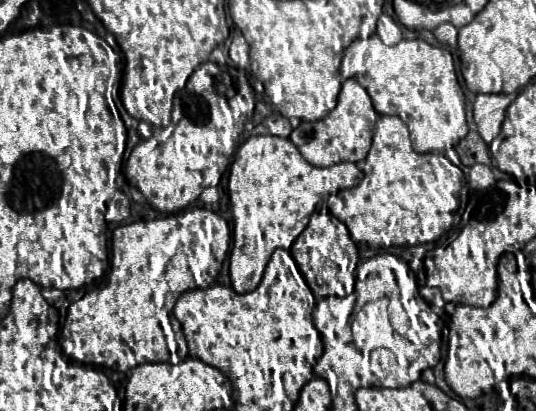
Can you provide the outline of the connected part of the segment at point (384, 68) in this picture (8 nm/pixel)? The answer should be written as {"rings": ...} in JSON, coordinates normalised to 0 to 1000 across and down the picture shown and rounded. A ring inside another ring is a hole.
{"rings":[[[703,85],[662,95],[640,129],[640,192],[666,192],[688,226],[707,280],[741,280],[767,319],[778,372],[826,372],[871,328],[868,231],[856,212],[845,139],[826,114],[808,114],[789,95],[722,114]]]}

